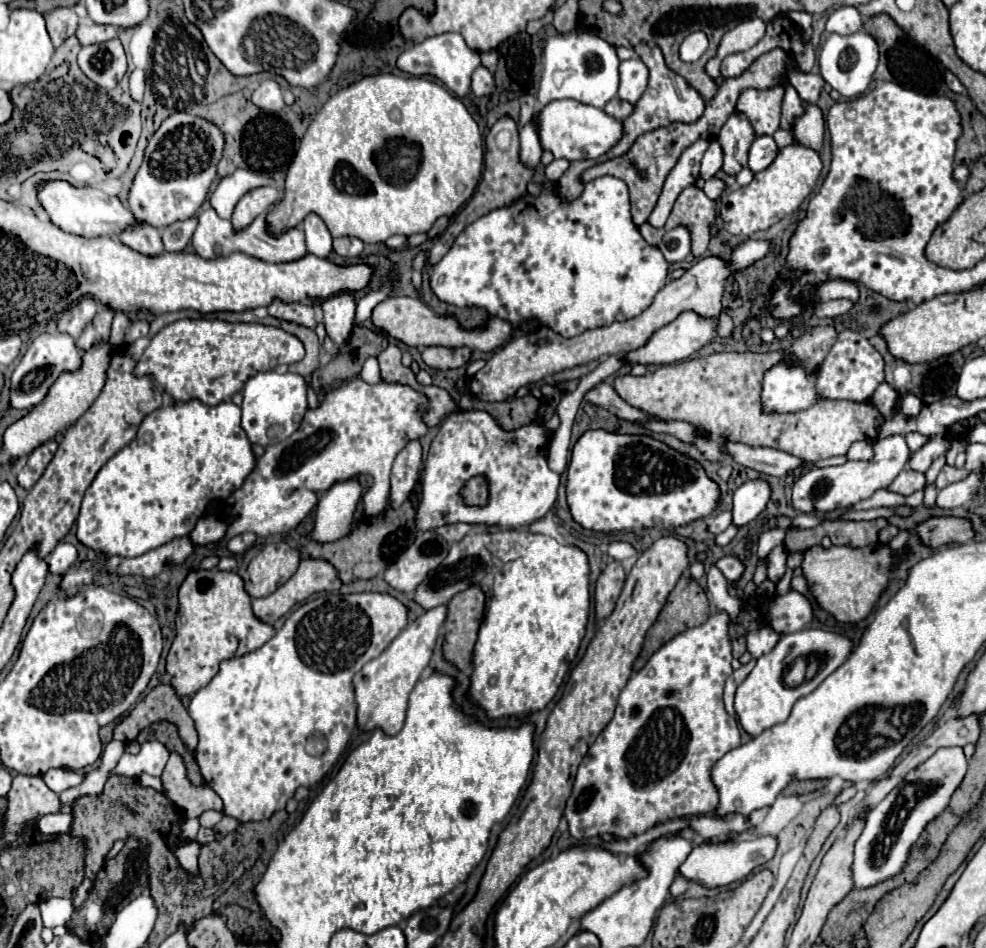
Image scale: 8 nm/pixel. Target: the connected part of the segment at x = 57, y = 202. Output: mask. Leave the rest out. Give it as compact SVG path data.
M52 181L52 183L42 185L38 199L40 199L42 207L46 209L46 213L50 215L54 225L58 225L66 233L82 235L88 239L104 237L104 235L120 235L130 225L142 225L142 221L136 219L132 215L132 211L128 207L124 207L118 197L110 197L104 191L100 191L98 187L80 187L78 189L78 187L68 185L66 181Z

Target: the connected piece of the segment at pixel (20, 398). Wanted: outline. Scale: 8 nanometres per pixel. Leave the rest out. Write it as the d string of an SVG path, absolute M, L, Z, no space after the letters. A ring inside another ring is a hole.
M42 333L38 335L28 351L22 355L10 379L10 403L16 409L32 409L44 401L50 385L64 373L76 371L82 365L82 353L76 347L76 341L68 333Z

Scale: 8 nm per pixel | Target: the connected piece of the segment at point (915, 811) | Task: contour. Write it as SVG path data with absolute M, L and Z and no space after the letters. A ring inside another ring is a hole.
M944 747L938 749L924 765L918 765L908 777L888 793L882 803L872 809L866 817L864 831L854 843L854 861L850 865L852 889L868 889L886 879L896 877L910 855L912 845L922 835L924 827L934 821L950 803L952 793L958 789L966 775L968 761L962 747Z

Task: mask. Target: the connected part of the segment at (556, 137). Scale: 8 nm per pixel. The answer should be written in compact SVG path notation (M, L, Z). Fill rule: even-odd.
M564 99L564 101L552 101L546 107L542 107L536 115L538 119L538 127L540 127L540 143L544 149L552 151L552 155L558 159L568 159L568 161L580 161L580 159L598 159L600 155L608 153L624 135L624 127L622 121L606 115L602 109L592 107L592 105L584 105L572 99Z

